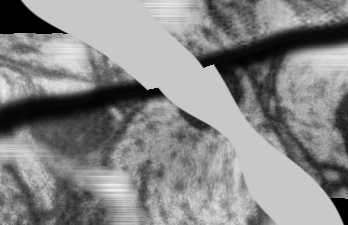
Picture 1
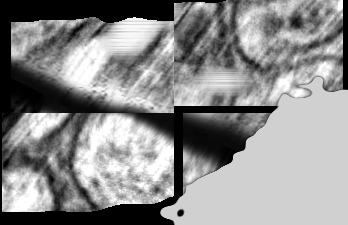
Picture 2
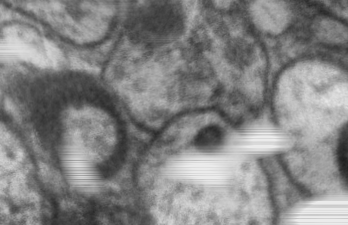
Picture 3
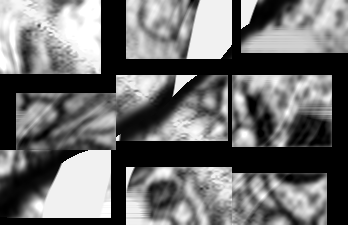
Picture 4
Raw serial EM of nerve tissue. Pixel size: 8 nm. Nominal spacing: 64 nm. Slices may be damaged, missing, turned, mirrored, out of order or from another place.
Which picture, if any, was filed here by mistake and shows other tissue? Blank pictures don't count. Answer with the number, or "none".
4

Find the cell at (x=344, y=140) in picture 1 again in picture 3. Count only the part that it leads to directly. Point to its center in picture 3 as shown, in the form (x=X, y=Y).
(x=336, y=129)

